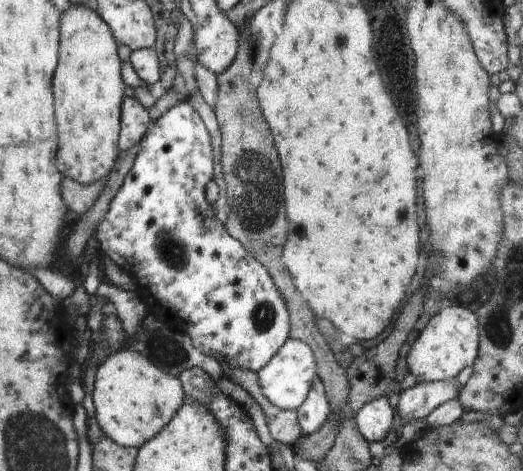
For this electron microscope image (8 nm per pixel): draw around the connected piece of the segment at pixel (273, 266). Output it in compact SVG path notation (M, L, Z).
M249 18L240 29L238 57L222 74L217 75L218 93L216 96L215 116L222 133L222 165L226 175L227 200L229 218L227 231L257 259L272 275L280 294L286 301L290 311L289 338L299 339L307 343L318 361L318 377L326 388L326 394L332 411L341 408L347 395L350 394L350 384L347 372L337 362L326 336L319 330L315 314L297 287L291 272L284 265L283 251L288 235L287 211L284 211L284 185L282 185L282 165L278 161L274 149L274 137L268 129L268 122L259 106L258 89L251 82L251 58L247 49L245 27Z

